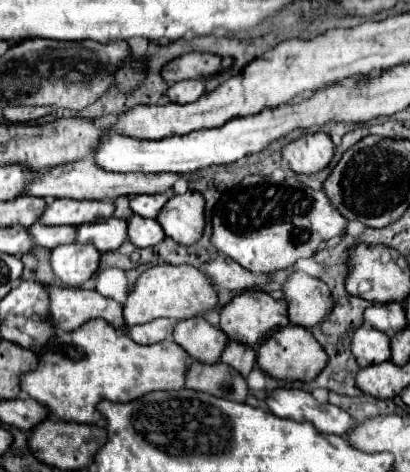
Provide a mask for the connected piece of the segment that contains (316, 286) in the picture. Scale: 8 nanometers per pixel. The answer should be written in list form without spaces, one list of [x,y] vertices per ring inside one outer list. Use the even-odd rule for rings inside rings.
[[[296,270],[284,284],[284,298],[288,302],[290,324],[302,328],[312,328],[322,322],[334,306],[328,286],[320,278],[300,270]]]

